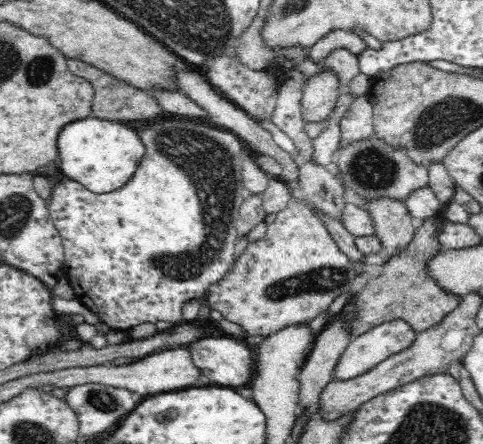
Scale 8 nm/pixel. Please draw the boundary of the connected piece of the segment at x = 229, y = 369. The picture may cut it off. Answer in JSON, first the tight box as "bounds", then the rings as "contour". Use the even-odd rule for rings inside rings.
{"bounds":[187,334,253,390],"contour":[[[223,334],[209,335],[187,344],[187,350],[191,352],[193,363],[200,369],[203,375],[207,375],[210,381],[219,383],[219,386],[228,386],[241,390],[251,381],[253,375],[253,352],[245,343],[238,344],[239,339]]]}

